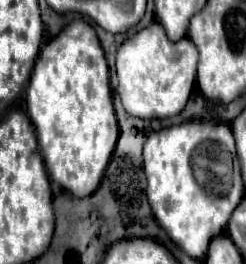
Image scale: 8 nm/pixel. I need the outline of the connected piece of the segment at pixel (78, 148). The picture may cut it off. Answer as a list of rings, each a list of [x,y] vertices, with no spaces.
[[[72,20],[56,38],[44,44],[36,58],[36,66],[32,70],[32,78],[26,90],[26,108],[32,124],[36,126],[38,146],[42,150],[50,178],[78,198],[90,196],[98,188],[104,168],[116,146],[118,124],[112,106],[112,90],[104,50],[94,28],[88,22]]]

